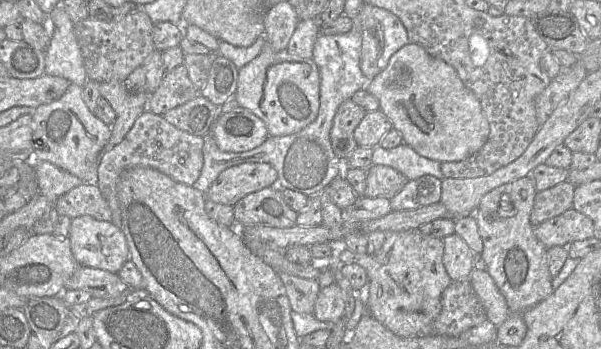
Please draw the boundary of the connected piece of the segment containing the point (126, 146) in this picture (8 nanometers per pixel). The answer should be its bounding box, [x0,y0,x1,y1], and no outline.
[96,110,203,228]

